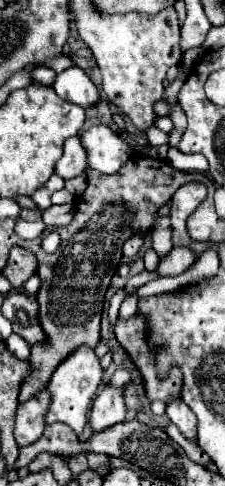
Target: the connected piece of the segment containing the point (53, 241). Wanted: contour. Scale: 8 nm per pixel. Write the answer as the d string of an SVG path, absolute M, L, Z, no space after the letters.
M50 231L48 235L44 235L44 239L42 239L42 249L44 249L46 253L56 253L58 245L60 245L60 235L58 235L56 231Z

